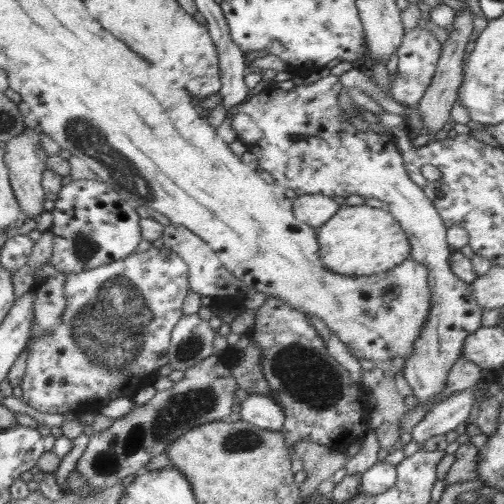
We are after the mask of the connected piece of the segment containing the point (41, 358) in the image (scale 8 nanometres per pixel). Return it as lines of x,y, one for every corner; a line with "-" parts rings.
151,246
146,252
134,251
132,254
124,257
124,259
117,259
116,261
98,266
92,270
83,270
76,274
67,274
66,281
64,281
66,288
66,310
62,314
62,322
52,329
50,336
34,337
29,340
27,344
27,361
26,372
20,382
20,387
17,394
22,402
32,406
40,412
50,412
52,414
64,414
64,412
81,413
98,412
102,406
110,404
112,400
120,398
120,396
133,397
137,391
146,385
147,378
156,373
161,366
169,363
169,344
171,343
171,333
180,322
183,316
182,303
189,289
189,269
182,261
180,256
173,251
163,248
154,248

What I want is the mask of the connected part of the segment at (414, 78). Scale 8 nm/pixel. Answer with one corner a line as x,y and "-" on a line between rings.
417,26
406,31
398,48
398,73
396,76
390,77
390,93
385,92
386,95
390,95
396,102
404,106
417,105
432,82
442,49
443,45
430,30

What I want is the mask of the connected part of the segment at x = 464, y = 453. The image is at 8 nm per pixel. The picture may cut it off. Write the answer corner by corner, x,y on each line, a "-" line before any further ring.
472,443
461,444
455,452
454,464
444,478
445,488
454,482
466,482
467,480
479,479
478,460
479,449

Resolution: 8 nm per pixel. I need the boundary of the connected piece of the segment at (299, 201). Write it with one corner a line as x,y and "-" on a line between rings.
320,194
292,196
294,217
314,229
322,227
336,212
339,205
334,198

